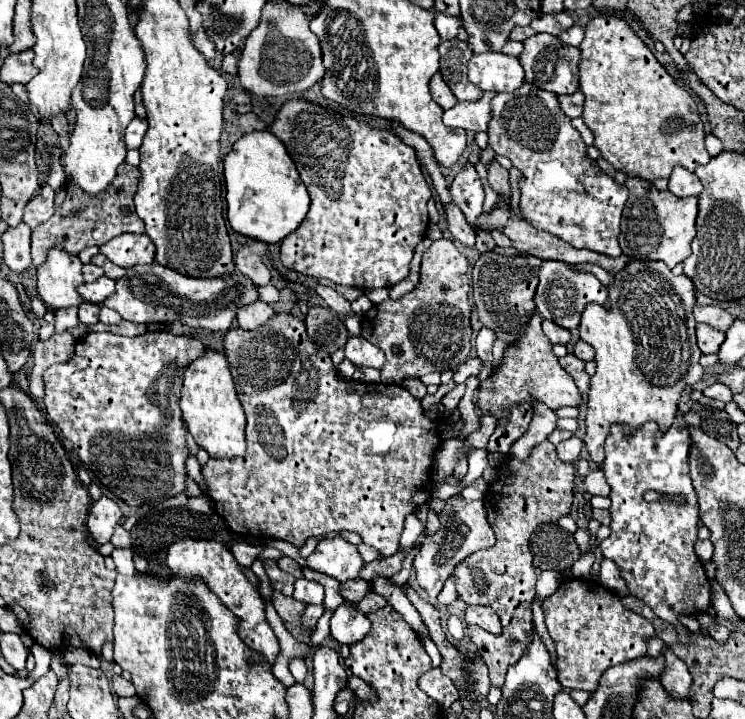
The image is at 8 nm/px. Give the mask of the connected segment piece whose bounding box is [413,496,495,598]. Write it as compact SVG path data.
M463 496L447 498L443 510L439 512L439 522L441 522L441 528L423 542L419 554L415 556L415 562L413 562L415 572L417 572L417 582L431 598L437 598L437 594L441 592L451 570L463 558L473 554L475 550L489 548L495 542L495 534L489 528L487 518L485 518L483 502L479 502L479 500L467 502Z

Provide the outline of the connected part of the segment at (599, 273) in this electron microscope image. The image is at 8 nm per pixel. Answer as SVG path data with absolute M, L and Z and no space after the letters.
M579 264L577 268L579 268L579 270L585 270L585 272L591 272L591 274L595 274L603 286L609 286L609 284L613 284L613 276L611 276L609 272L605 272L603 268L595 266L595 264Z

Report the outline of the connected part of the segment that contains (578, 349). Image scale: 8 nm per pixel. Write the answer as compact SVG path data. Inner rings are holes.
M579 340L579 342L575 344L575 348L573 348L573 354L575 354L577 358L581 358L583 362L589 362L589 360L593 360L593 358L595 358L593 346L589 346L589 344L587 344L587 342L583 342L583 340Z

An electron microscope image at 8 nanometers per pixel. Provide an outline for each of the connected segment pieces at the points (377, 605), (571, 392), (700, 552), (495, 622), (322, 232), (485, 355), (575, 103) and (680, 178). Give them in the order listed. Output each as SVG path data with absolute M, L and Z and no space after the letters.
M371 592L367 598L359 600L355 606L357 606L357 610L369 614L369 612L377 612L377 610L381 610L385 604L387 604L387 600L385 600L383 596L377 596L375 592Z
M533 314L527 322L527 328L523 336L519 336L509 348L503 352L503 360L497 366L497 370L479 384L477 390L477 408L483 414L495 416L497 420L507 420L509 410L513 406L519 406L523 402L529 402L533 408L543 402L551 410L563 408L563 406L579 406L583 396L579 388L575 386L573 378L561 368L559 358L551 352L553 344L549 342L547 336L543 336L541 330L543 318L539 314Z
M697 540L695 542L695 554L699 560L711 560L713 544L709 544L709 540Z
M469 606L465 612L465 622L467 624L475 624L491 634L501 634L501 622L499 616L485 606Z
M287 100L277 112L271 132L285 144L311 196L311 210L305 222L281 242L283 266L311 278L325 278L333 284L361 290L391 288L407 278L413 250L429 226L427 200L431 198L415 150L389 130L359 124L355 118L307 100Z
M481 328L477 338L475 338L475 352L477 352L477 358L483 364L481 372L483 370L493 370L493 354L491 354L493 340L495 340L495 334L489 328Z
M577 90L573 94L561 96L559 104L561 104L561 110L565 112L567 118L579 118L583 112L583 92Z
M683 166L673 168L673 174L669 178L669 192L685 198L685 196L699 196L703 192L703 184L701 180L697 180L697 176L689 170L685 170Z

